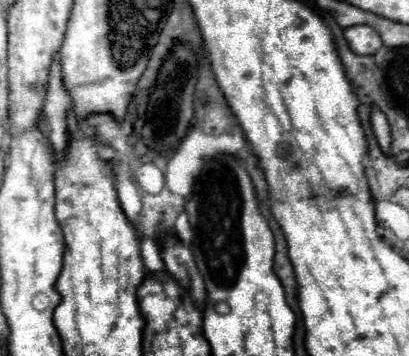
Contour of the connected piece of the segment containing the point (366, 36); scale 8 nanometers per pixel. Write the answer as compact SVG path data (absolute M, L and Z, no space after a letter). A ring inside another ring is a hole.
M354 25L344 31L344 37L350 45L350 49L358 55L374 55L380 47L380 35L370 25Z

